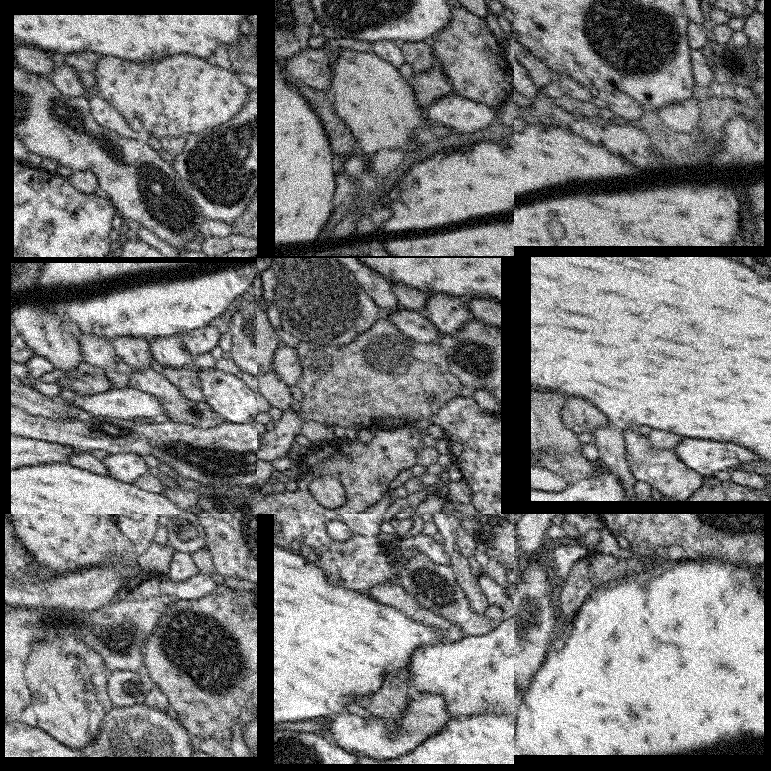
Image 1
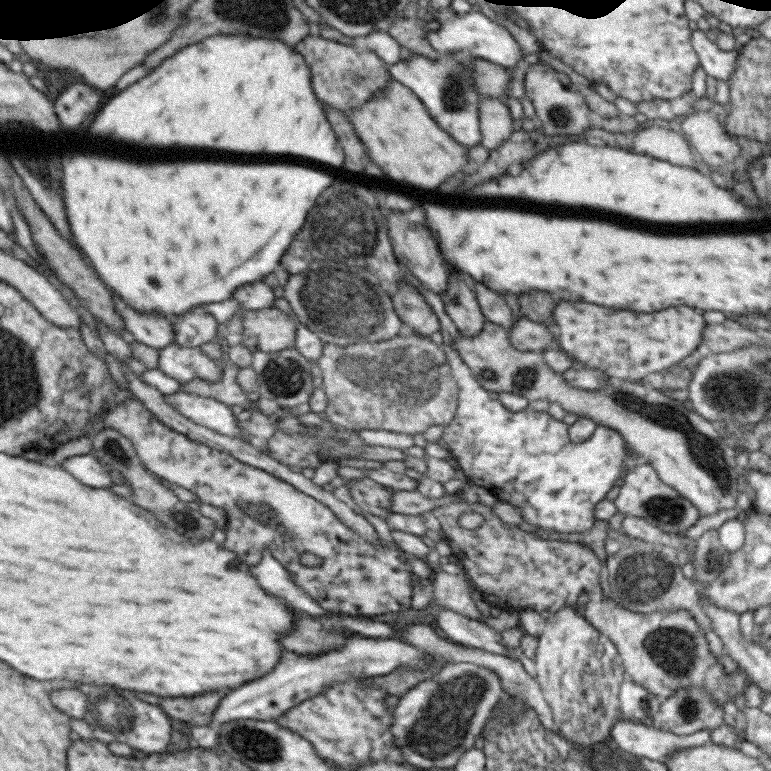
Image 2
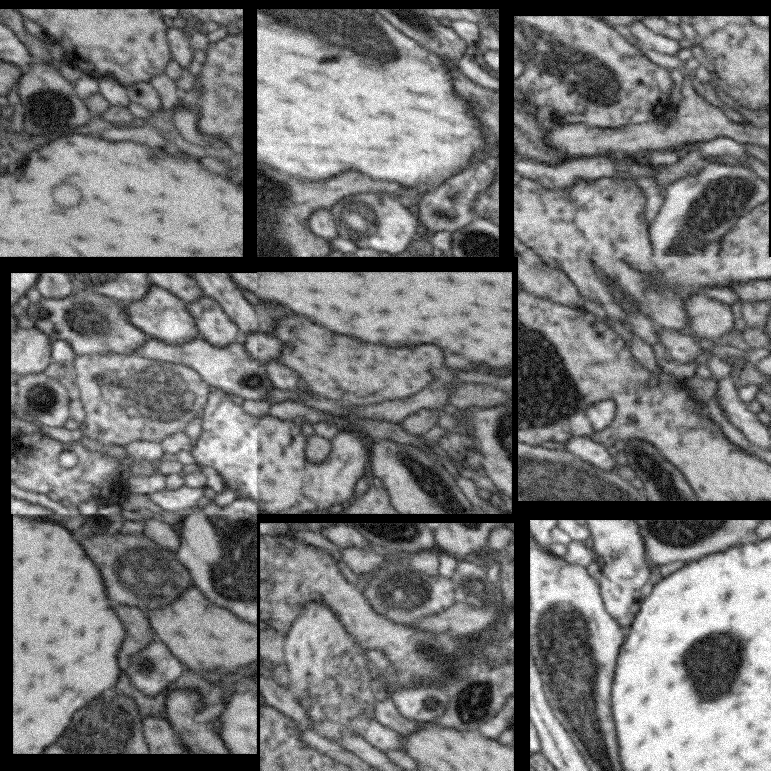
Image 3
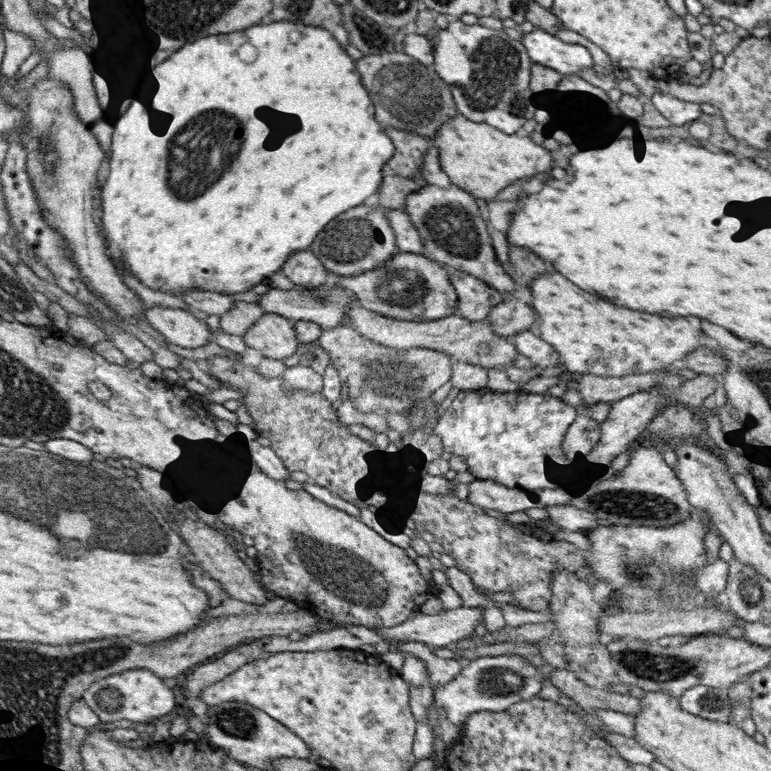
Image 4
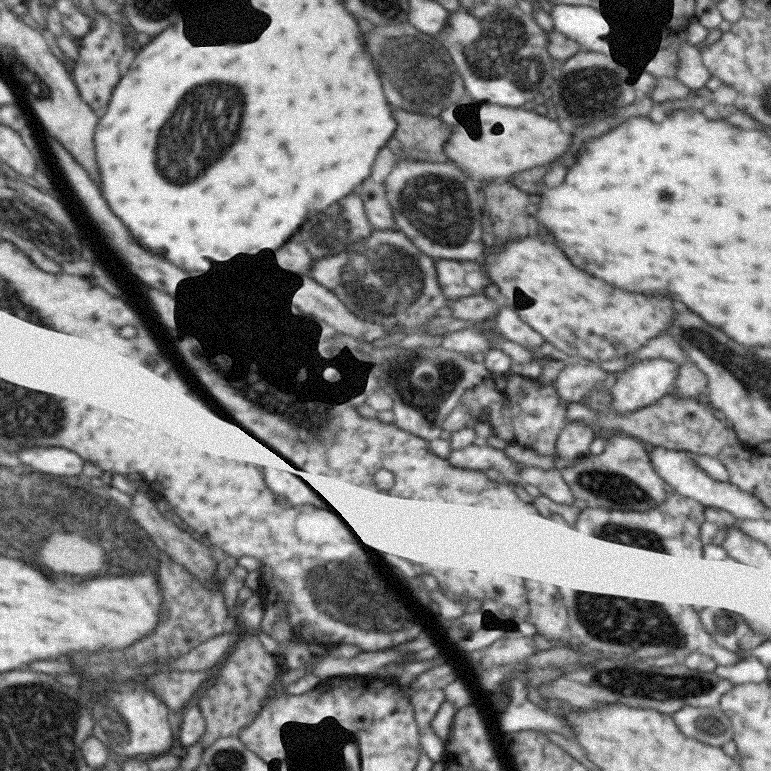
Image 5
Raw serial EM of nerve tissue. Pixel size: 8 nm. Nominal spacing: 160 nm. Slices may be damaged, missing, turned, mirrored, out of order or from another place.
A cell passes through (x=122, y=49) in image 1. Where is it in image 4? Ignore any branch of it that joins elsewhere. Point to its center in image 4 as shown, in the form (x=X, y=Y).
(x=664, y=226)

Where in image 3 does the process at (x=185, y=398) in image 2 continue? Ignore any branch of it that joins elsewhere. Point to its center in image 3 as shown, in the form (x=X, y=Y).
(x=728, y=392)

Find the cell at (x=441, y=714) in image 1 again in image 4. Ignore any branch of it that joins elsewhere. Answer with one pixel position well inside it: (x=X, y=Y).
(x=487, y=684)

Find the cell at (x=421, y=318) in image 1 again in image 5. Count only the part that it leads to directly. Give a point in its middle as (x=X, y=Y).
(x=384, y=277)

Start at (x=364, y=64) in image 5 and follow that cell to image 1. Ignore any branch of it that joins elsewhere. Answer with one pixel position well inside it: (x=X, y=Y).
(x=674, y=720)

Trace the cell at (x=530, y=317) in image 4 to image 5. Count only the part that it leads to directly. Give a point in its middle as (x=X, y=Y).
(x=480, y=308)

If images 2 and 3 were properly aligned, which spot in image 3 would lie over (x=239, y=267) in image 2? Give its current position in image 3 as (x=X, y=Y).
(x=760, y=262)

